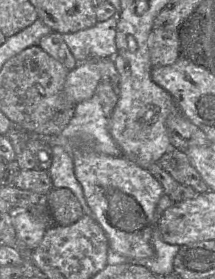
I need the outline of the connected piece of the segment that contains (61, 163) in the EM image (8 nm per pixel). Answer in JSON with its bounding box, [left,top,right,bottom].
[47,144,95,219]

